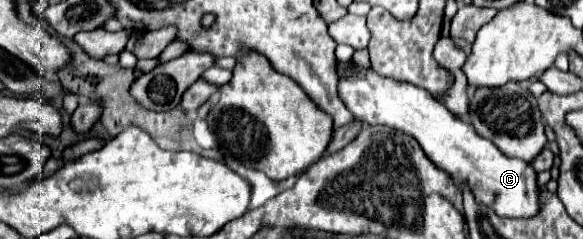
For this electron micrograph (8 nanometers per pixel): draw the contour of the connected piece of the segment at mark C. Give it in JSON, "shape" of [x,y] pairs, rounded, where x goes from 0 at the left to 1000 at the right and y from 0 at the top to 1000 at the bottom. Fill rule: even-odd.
{"shape":[[[580,255],[576,297],[580,397],[611,498],[635,523],[662,523],[710,573],[727,640],[755,707],[775,732],[782,774],[799,757],[810,782],[816,841],[847,866],[858,908],[913,908],[923,891],[919,715],[902,674],[858,640],[844,590],[816,565],[806,515],[779,490],[755,423],[734,397],[734,381],[707,347],[666,331],[638,297],[638,280],[614,280],[600,255]]]}

